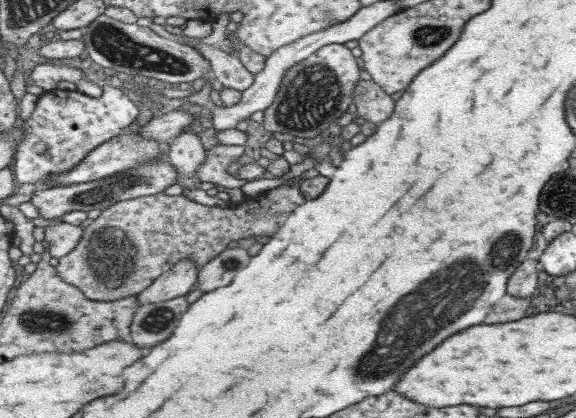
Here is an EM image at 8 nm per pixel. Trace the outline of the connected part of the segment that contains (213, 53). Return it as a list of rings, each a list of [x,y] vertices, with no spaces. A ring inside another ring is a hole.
[[[198,43],[196,50],[210,60],[211,72],[214,74],[215,82],[219,87],[226,87],[243,92],[254,81],[255,75],[248,72],[236,55],[230,55],[216,48],[216,45]]]

